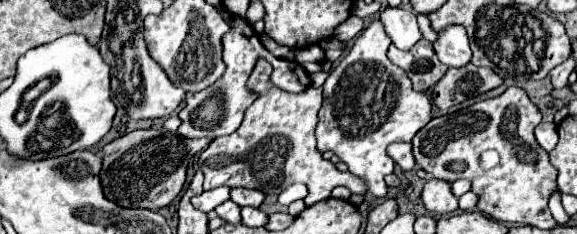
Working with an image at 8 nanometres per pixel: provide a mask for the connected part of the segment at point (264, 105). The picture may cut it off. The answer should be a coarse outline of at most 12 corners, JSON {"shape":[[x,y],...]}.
{"shape":[[257,59],[257,99],[241,127],[213,139],[203,189],[279,195],[305,183],[307,207],[343,185],[315,147],[321,89],[287,93]]}

